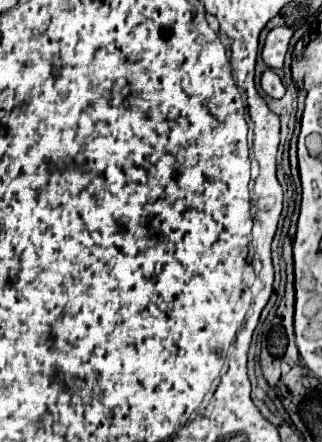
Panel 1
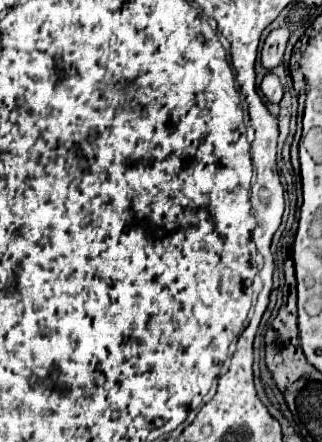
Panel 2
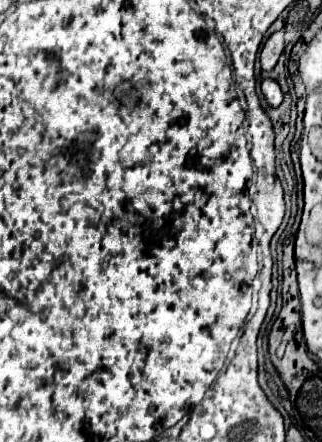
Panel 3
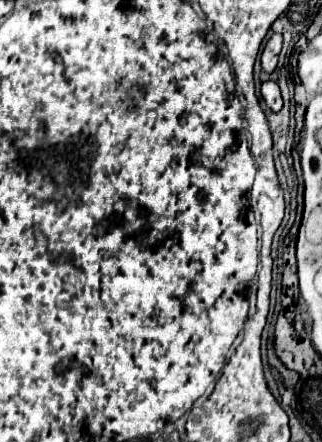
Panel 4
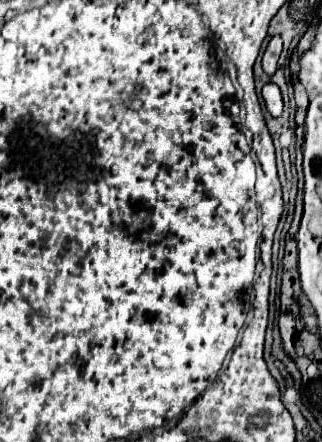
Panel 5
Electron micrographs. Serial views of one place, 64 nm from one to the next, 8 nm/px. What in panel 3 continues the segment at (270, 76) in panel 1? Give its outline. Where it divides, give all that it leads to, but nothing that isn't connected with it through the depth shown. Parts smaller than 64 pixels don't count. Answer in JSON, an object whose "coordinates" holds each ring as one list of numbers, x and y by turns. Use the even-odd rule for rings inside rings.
{"coordinates":[[264,78,260,88,262,88,262,94,264,94,264,98,268,100,270,106,280,106,280,104,282,104,284,94,282,94,282,90,280,90,280,86,278,86,276,80,272,80,272,78]]}

